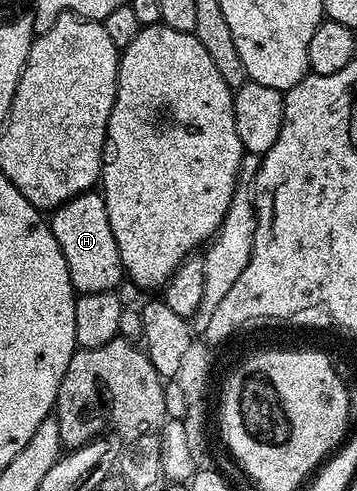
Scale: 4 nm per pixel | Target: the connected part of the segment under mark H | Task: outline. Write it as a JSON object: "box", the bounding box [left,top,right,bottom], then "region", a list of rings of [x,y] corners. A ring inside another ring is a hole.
{"box":[48,192,124,294],"region":[[[101,192],[82,193],[64,202],[49,214],[48,220],[52,235],[56,235],[56,243],[60,243],[60,251],[64,251],[75,294],[112,293],[122,285],[124,270],[120,251],[116,247],[116,235],[112,235],[108,223],[106,198]]]}

